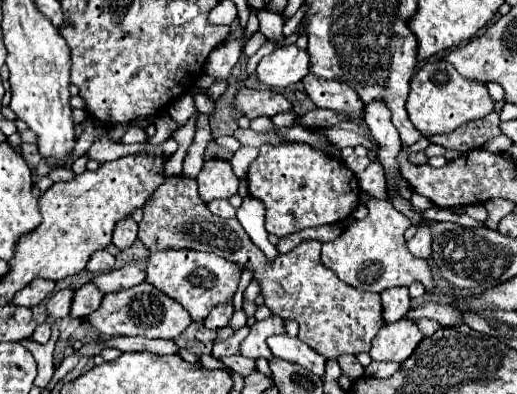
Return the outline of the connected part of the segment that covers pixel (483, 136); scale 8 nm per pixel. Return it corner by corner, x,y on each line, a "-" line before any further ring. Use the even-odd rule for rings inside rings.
492,111
486,117
478,121
464,123
452,133
446,135
434,135
430,137
430,143
442,145
446,149
456,149
456,151
472,151
476,147
482,147
486,141
494,139
500,135
500,113

